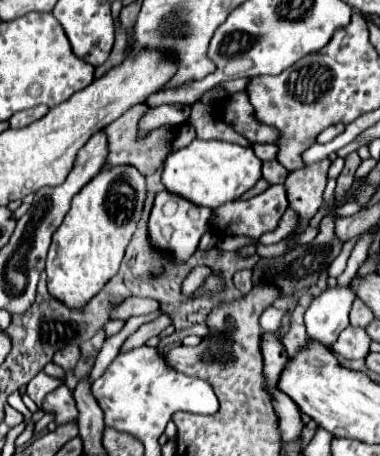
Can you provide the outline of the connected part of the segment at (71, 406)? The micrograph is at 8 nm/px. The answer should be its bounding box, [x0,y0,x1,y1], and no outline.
[43,385,77,425]

